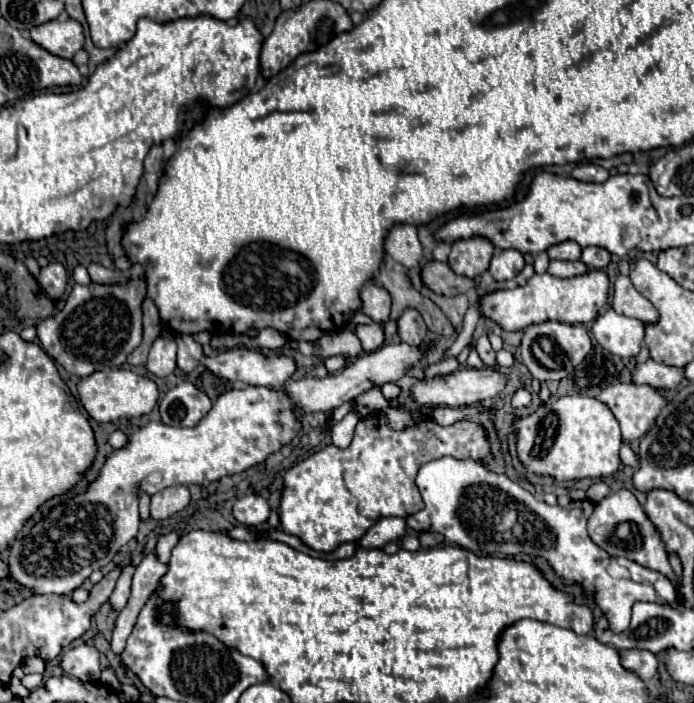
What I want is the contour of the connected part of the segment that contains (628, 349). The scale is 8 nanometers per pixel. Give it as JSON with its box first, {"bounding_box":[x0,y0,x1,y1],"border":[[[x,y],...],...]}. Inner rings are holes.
{"bounding_box":[592,308,644,358],"border":[[[610,308],[596,316],[592,324],[592,336],[604,350],[620,358],[634,358],[642,348],[640,342],[644,338],[644,324],[636,318],[620,316]]]}

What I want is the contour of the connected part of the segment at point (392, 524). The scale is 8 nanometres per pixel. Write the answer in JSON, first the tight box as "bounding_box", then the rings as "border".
{"bounding_box":[358,518,406,548],"border":[[[382,518],[358,540],[358,544],[362,548],[382,548],[392,540],[404,538],[404,534],[406,534],[404,518]]]}

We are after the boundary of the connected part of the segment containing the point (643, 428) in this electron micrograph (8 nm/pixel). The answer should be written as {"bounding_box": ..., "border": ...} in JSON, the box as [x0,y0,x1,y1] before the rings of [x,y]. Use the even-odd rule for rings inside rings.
{"bounding_box":[598,384,666,442],"border":[[[614,384],[604,388],[598,400],[608,404],[614,412],[620,422],[624,442],[642,438],[666,404],[664,396],[646,384]]]}

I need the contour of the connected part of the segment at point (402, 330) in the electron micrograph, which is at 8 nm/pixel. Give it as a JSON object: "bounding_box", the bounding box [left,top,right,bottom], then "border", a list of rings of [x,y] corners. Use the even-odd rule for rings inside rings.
{"bounding_box":[396,308,428,346],"border":[[[406,308],[406,312],[402,312],[402,316],[398,318],[396,326],[398,326],[400,340],[410,344],[410,346],[418,346],[426,338],[428,328],[426,328],[420,312],[414,310],[414,308]]]}

